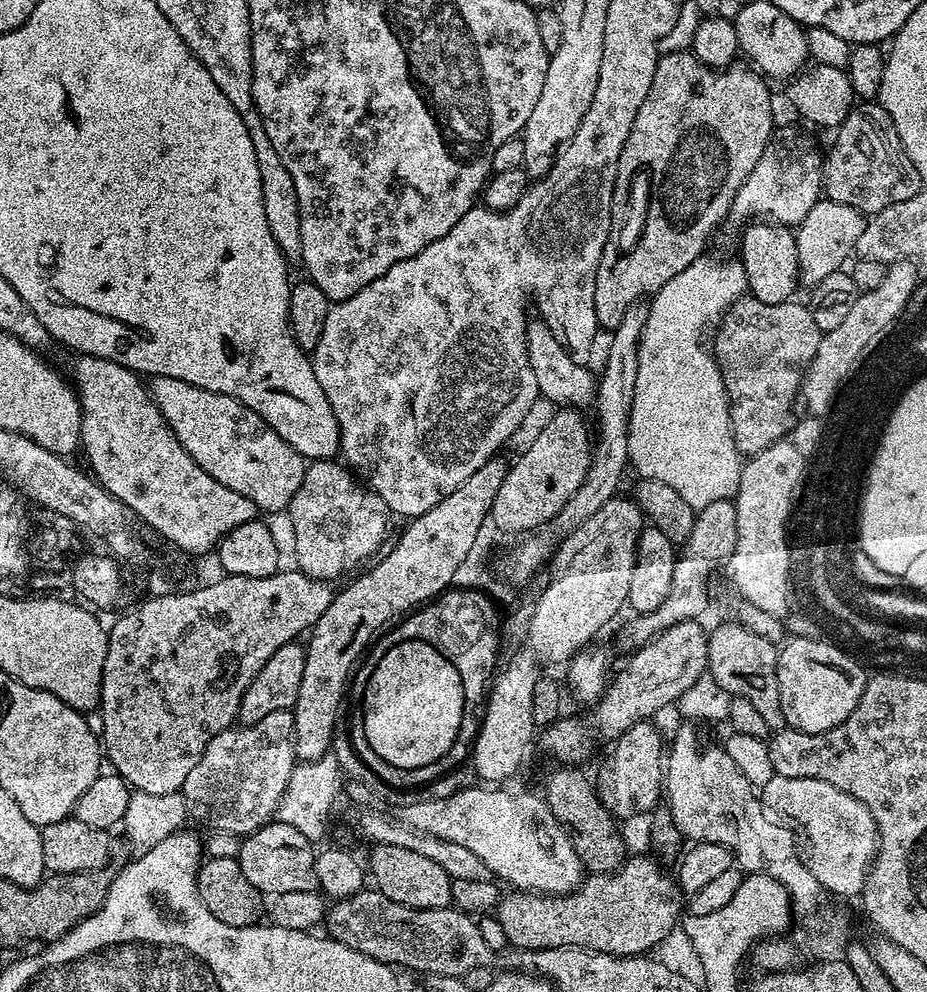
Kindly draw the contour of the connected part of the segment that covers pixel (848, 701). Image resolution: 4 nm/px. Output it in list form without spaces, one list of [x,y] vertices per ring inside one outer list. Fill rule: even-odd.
[[[789,639],[779,649],[776,665],[778,698],[782,698],[785,725],[806,734],[822,734],[846,722],[868,684],[869,673],[864,672],[865,665],[827,639]]]

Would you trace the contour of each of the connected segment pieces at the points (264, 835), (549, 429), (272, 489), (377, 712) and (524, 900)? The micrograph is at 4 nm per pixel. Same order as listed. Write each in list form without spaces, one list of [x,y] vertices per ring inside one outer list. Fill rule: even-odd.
[[[279,822],[263,824],[256,832],[243,837],[238,857],[246,879],[261,894],[284,894],[286,891],[317,891],[320,887],[316,873],[317,849],[313,841],[294,827]]]
[[[564,406],[559,410],[556,410],[556,413],[549,418],[548,425],[546,425],[545,428],[533,438],[532,445],[530,445],[516,461],[514,459],[511,461],[506,478],[502,482],[502,486],[498,486],[498,494],[492,503],[492,510],[490,513],[491,523],[496,523],[504,532],[528,532],[524,534],[532,534],[535,533],[536,529],[543,528],[545,524],[549,524],[549,522],[562,510],[562,506],[566,506],[566,502],[570,502],[574,490],[578,490],[578,486],[582,486],[582,478],[586,478],[586,470],[588,469],[589,464],[592,463],[592,453],[590,451],[590,428],[589,425],[588,428],[584,425],[584,420],[580,416],[583,415],[571,406]]]
[[[153,376],[150,380],[150,391],[158,410],[162,410],[162,418],[166,418],[170,430],[174,430],[186,454],[190,454],[190,458],[194,458],[194,462],[198,462],[198,466],[202,466],[202,470],[210,474],[210,478],[250,498],[250,502],[254,502],[261,513],[283,513],[289,507],[298,486],[302,486],[306,461],[287,442],[278,438],[278,434],[274,434],[270,425],[258,414],[254,414],[254,410],[226,394],[207,392],[198,386],[182,382],[182,378]]]
[[[404,644],[404,648],[396,648],[384,664],[380,664],[380,672],[372,679],[372,688],[368,688],[368,732],[366,738],[380,760],[390,762],[390,766],[399,768],[421,768],[440,763],[442,754],[454,746],[456,724],[460,724],[460,680],[456,680],[456,672],[432,652],[432,648],[424,648],[424,644]]]
[[[629,855],[623,865],[614,872],[592,874],[564,895],[544,895],[541,892],[509,891],[501,895],[494,915],[499,920],[502,930],[506,930],[509,945],[516,950],[542,950],[543,948],[589,948],[605,952],[611,956],[642,956],[651,953],[655,944],[660,944],[677,927],[685,911],[685,897],[677,881],[664,873],[664,868],[648,856]]]

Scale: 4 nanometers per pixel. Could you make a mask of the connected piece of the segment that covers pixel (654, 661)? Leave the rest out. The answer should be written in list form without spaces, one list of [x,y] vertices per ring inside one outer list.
[[[683,620],[666,630],[662,630],[660,636],[653,636],[647,644],[641,644],[635,649],[636,652],[624,664],[624,669],[620,673],[613,675],[609,679],[604,695],[595,701],[587,709],[585,716],[568,716],[565,715],[553,724],[543,729],[538,736],[538,744],[545,748],[550,755],[556,759],[555,763],[560,766],[580,766],[583,760],[591,754],[596,748],[599,740],[608,740],[614,742],[630,726],[634,726],[639,720],[652,720],[655,712],[660,712],[663,708],[671,709],[677,700],[686,694],[708,672],[708,632],[703,628],[700,620]]]

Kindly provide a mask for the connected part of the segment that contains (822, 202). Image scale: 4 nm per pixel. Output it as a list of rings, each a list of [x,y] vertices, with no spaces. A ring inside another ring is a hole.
[[[827,198],[817,200],[810,214],[806,214],[806,218],[795,229],[800,284],[811,286],[822,282],[826,274],[841,271],[849,263],[848,255],[851,257],[855,253],[856,243],[858,238],[862,238],[865,223],[865,213],[854,210],[854,206],[842,206],[842,202]]]

